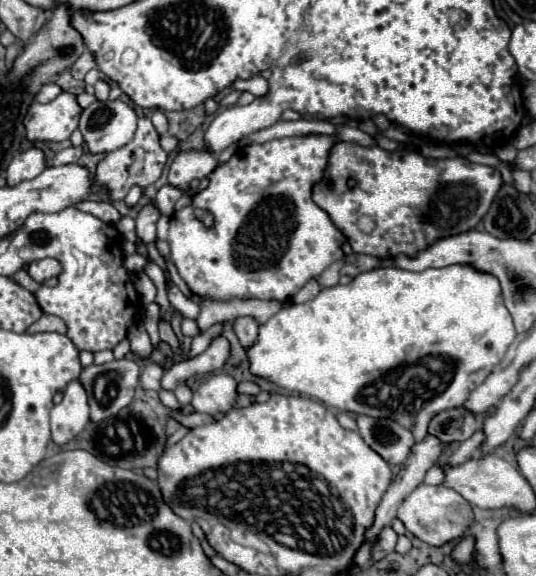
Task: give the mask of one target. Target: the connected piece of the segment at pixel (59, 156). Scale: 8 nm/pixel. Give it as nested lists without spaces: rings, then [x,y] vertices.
[[[72,147],[64,149],[55,154],[54,158],[47,162],[46,167],[58,166],[61,164],[77,163],[83,154],[83,147]]]

